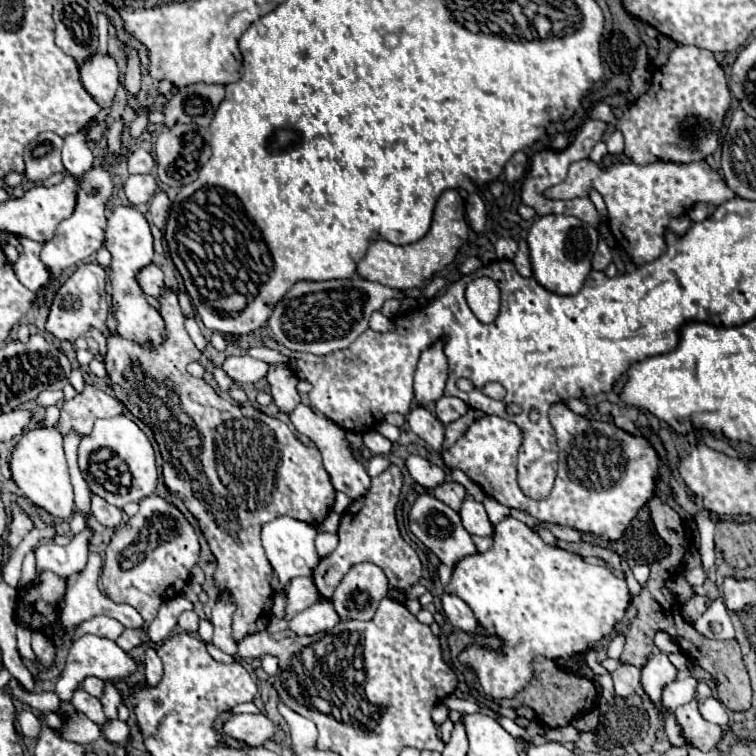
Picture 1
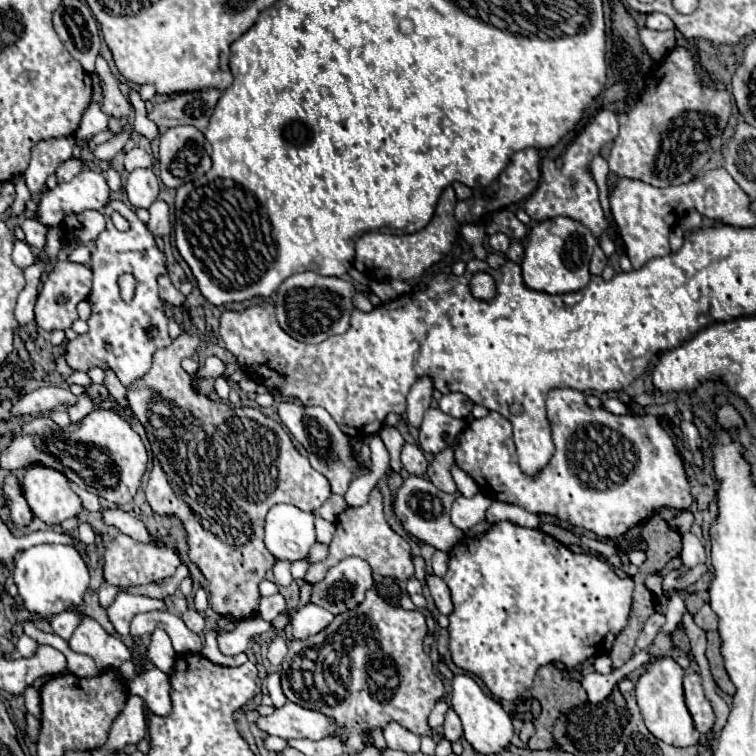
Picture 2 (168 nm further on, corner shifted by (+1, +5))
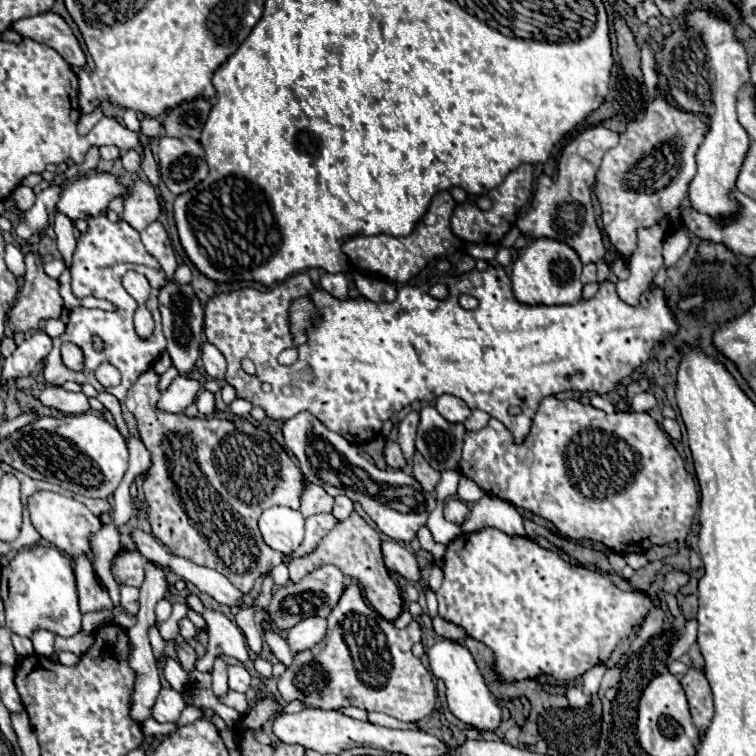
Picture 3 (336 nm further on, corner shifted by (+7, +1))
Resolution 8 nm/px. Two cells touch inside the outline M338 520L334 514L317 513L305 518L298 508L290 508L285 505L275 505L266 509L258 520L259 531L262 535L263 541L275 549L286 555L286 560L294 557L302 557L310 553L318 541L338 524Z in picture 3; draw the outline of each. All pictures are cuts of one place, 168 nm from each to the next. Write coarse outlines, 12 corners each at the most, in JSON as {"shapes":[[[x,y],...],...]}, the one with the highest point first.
{"shapes":[[[275,505],[258,520],[263,541],[285,555],[305,538],[298,508]],[[334,514],[305,518],[305,538],[286,560],[310,553],[318,541],[338,524]]]}

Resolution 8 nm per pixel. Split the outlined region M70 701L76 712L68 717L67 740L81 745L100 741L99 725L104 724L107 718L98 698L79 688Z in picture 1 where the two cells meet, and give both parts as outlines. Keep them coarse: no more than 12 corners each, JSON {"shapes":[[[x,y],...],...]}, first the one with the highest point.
{"shapes":[[[83,688],[70,701],[76,712],[102,725],[107,721],[101,702]],[[75,712],[67,740],[81,745],[100,741],[99,725]]]}

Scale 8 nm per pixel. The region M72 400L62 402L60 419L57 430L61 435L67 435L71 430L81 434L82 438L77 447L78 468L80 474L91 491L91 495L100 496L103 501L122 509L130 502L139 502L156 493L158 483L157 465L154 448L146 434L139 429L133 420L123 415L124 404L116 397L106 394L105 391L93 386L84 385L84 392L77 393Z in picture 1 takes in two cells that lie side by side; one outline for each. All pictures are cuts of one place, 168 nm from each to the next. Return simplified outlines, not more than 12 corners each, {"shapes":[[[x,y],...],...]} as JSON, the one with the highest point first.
{"shapes":[[[93,385],[61,404],[55,427],[82,437],[95,420],[123,414],[119,399]],[[123,414],[77,447],[91,491],[122,509],[156,493],[154,448]]]}

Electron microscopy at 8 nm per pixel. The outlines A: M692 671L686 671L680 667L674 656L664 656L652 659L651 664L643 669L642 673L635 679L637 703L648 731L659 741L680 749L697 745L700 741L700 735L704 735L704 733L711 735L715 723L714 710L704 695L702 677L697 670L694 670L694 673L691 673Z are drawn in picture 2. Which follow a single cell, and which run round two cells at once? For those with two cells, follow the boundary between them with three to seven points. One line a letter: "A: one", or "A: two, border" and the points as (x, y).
A: two, border (686, 671), (682, 677), (683, 699), (691, 716), (693, 726), (701, 734)

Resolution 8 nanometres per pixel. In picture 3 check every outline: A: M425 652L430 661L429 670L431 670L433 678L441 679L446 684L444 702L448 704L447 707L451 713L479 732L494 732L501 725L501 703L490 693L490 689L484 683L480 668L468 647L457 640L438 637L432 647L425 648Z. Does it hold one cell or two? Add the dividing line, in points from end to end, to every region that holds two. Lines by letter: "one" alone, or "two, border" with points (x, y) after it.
A: one

